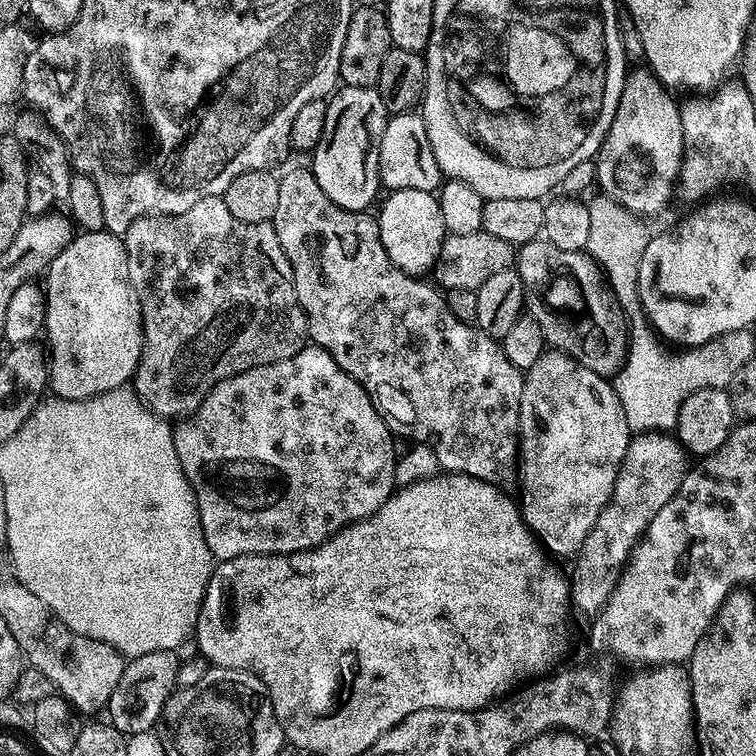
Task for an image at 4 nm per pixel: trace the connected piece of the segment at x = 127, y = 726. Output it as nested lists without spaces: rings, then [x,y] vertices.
[[[158,650],[150,654],[133,656],[125,663],[124,669],[122,670],[122,678],[118,681],[118,686],[106,706],[106,713],[108,712],[107,719],[125,738],[129,736],[143,736],[151,733],[159,725],[164,703],[172,697],[173,692],[178,687],[176,679],[178,678],[180,662],[181,659],[175,651],[167,652],[166,650]]]

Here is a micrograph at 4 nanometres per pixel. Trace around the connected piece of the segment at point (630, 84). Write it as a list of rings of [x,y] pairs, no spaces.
[[[636,66],[627,73],[622,86],[622,94],[618,98],[618,110],[614,110],[614,122],[610,122],[610,130],[602,142],[600,151],[596,153],[596,184],[603,195],[617,200],[626,210],[635,212],[641,218],[649,218],[655,212],[663,210],[668,198],[673,196],[678,182],[680,162],[684,157],[684,135],[682,134],[682,118],[680,104],[671,96],[669,85],[663,84],[647,67]]]

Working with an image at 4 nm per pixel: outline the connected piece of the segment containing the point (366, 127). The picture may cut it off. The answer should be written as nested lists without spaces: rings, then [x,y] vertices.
[[[344,86],[328,100],[326,126],[318,146],[311,153],[310,170],[318,186],[326,190],[326,198],[330,198],[330,202],[351,212],[371,209],[376,191],[382,188],[378,150],[389,119],[390,113],[375,88]]]

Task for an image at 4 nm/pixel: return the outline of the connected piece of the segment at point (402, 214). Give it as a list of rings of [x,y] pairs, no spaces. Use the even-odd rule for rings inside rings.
[[[398,190],[389,191],[384,205],[378,211],[378,223],[382,246],[394,262],[394,266],[411,276],[423,277],[435,269],[437,260],[440,259],[440,248],[444,244],[446,235],[442,222],[440,201],[433,193],[426,190]]]

